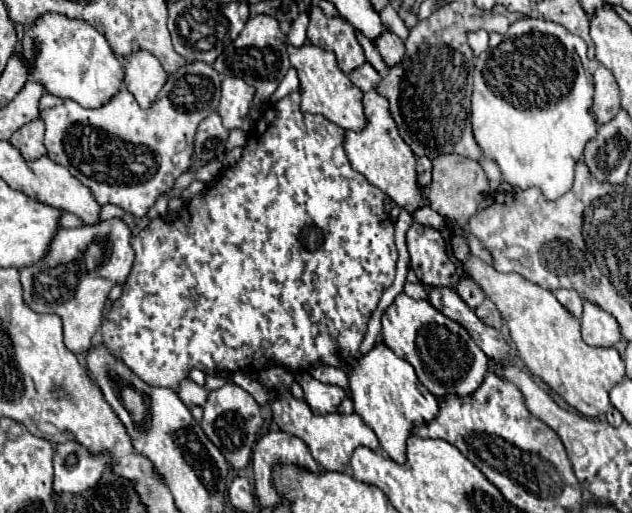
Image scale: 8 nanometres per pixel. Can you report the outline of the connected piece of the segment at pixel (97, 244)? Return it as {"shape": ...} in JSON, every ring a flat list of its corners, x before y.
{"shape":[[119,217,95,223,95,225,83,225,87,229,59,229,47,257,39,265,23,267,21,271,21,283,25,291,25,301,31,309,39,313,57,313,63,319,63,331,65,331,65,345,73,353,85,353,91,347,91,339,101,327,103,319,103,307,107,301,107,295,113,285,125,285,127,275,131,271,135,251,131,247,133,229]]}

